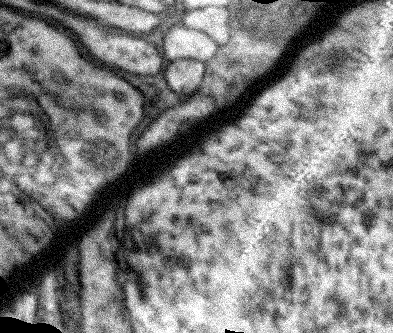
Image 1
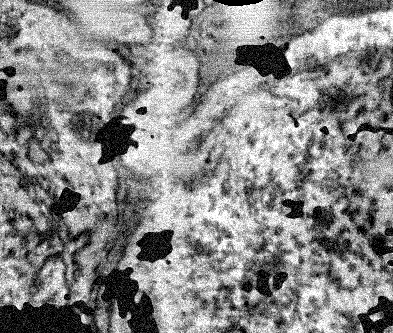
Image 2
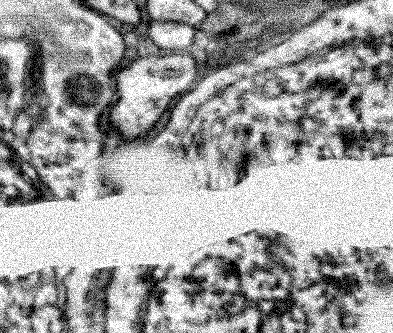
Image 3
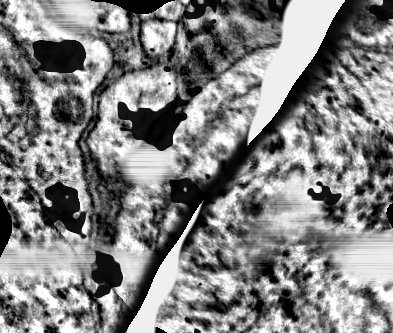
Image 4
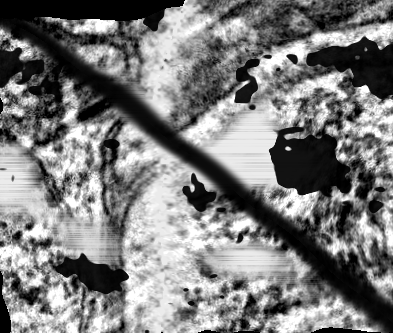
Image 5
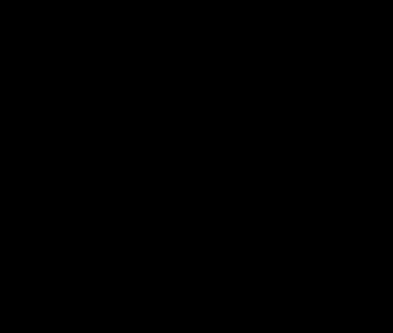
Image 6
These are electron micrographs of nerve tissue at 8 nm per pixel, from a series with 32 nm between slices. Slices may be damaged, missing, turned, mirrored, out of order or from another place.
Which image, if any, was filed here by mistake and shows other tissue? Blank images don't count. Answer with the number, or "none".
none

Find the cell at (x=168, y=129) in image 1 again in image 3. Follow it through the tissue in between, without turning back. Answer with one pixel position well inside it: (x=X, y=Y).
(x=158, y=80)

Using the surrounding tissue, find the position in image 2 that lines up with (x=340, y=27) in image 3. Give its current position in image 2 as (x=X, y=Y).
(x=342, y=38)

